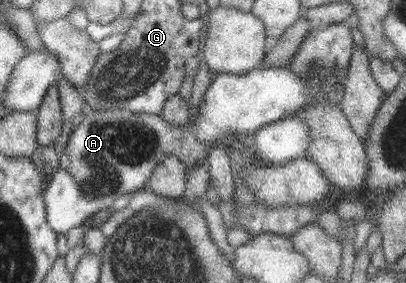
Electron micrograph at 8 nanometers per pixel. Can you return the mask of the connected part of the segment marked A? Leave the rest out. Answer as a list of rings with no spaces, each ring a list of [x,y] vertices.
[[[287,65],[279,68],[254,68],[241,75],[217,74],[203,93],[189,129],[184,125],[181,128],[170,128],[158,114],[133,113],[113,107],[103,111],[91,110],[89,115],[79,116],[75,121],[69,140],[57,155],[51,180],[45,187],[45,193],[41,194],[45,221],[56,234],[65,235],[71,227],[87,225],[90,215],[109,208],[118,196],[127,196],[143,187],[153,168],[166,155],[174,155],[179,163],[191,165],[191,169],[195,169],[211,151],[214,143],[225,144],[229,137],[252,134],[264,125],[287,118],[289,113],[313,104],[315,103],[307,98],[304,79],[289,71]]]

